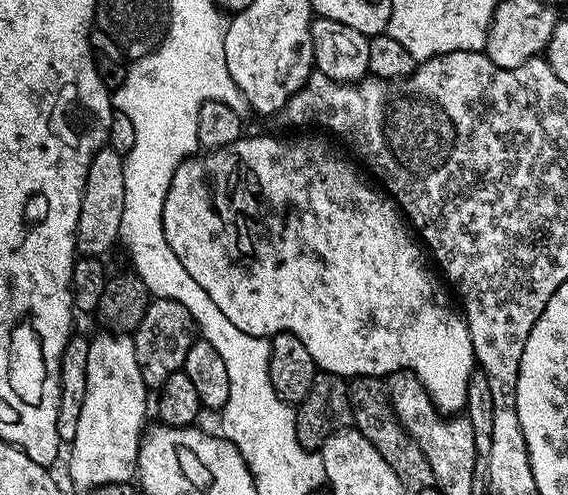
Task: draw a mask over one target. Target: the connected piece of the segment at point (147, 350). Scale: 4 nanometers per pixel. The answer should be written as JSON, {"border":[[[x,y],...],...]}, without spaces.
{"border":[[[151,298],[139,327],[132,332],[136,349],[136,365],[140,365],[140,377],[148,389],[157,389],[172,377],[172,373],[181,371],[188,349],[192,349],[196,338],[196,328],[192,313],[171,299]]]}

